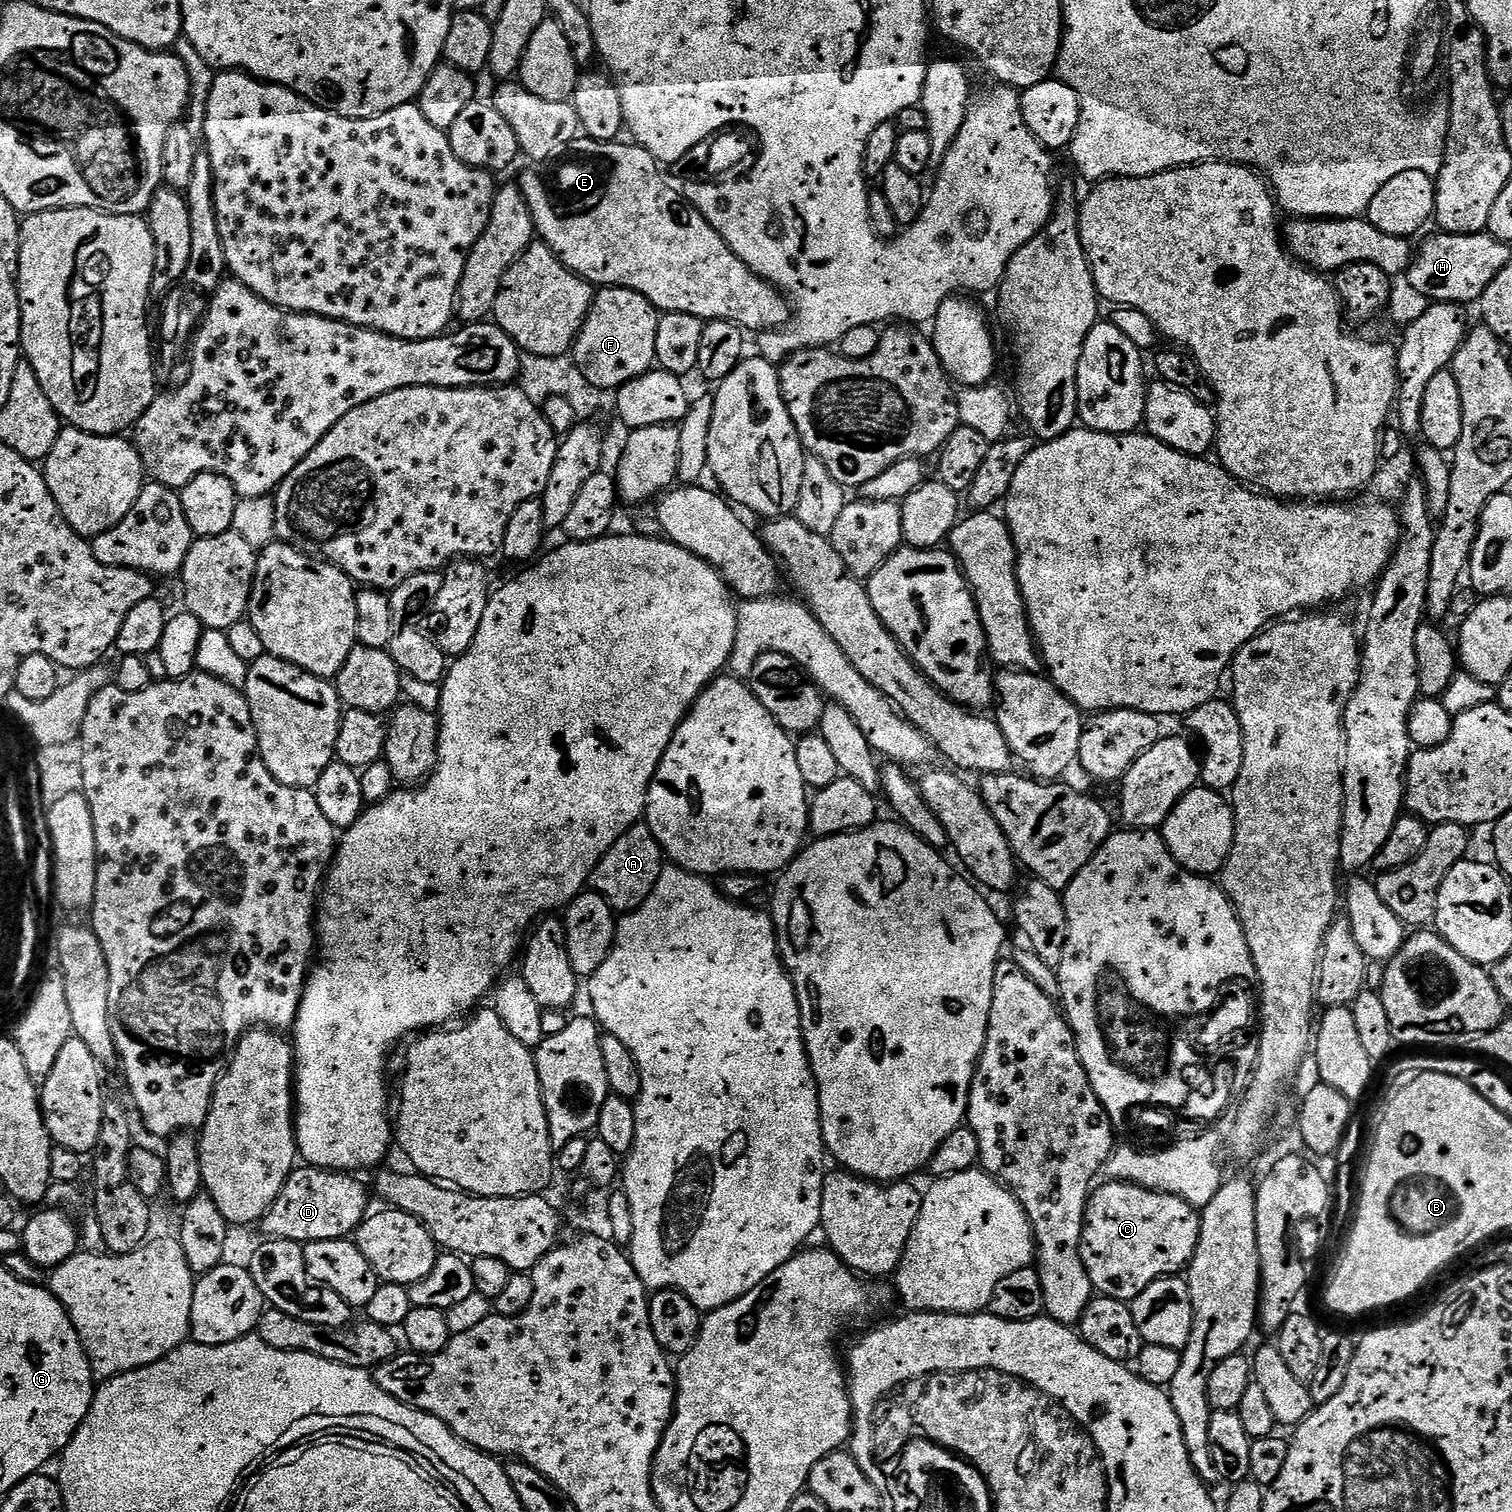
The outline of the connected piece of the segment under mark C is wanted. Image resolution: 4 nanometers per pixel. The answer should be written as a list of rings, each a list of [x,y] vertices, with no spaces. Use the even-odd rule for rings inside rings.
[[[1109,1179],[1108,1184],[1093,1187],[1084,1211],[1084,1229],[1080,1239],[1080,1257],[1086,1266],[1093,1289],[1101,1296],[1131,1302],[1146,1286],[1166,1276],[1183,1273],[1192,1262],[1200,1237],[1200,1212],[1190,1202],[1172,1193],[1156,1192],[1124,1180]]]

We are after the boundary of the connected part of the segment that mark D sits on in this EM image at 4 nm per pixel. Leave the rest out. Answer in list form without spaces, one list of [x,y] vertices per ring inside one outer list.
[[[297,1166],[282,1186],[278,1198],[264,1215],[264,1236],[293,1240],[299,1244],[322,1242],[326,1238],[348,1238],[369,1215],[368,1192],[355,1175],[333,1172],[331,1168]]]

